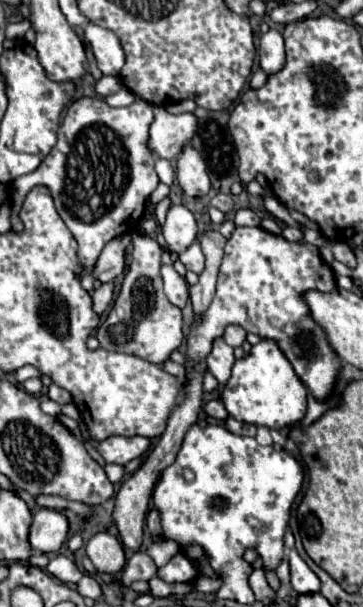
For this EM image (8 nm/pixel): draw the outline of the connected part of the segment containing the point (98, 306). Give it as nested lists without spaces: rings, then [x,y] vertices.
[[[113,282],[101,284],[101,288],[91,294],[91,298],[93,298],[93,312],[95,314],[103,314],[105,308],[109,306],[111,298],[113,298]]]

